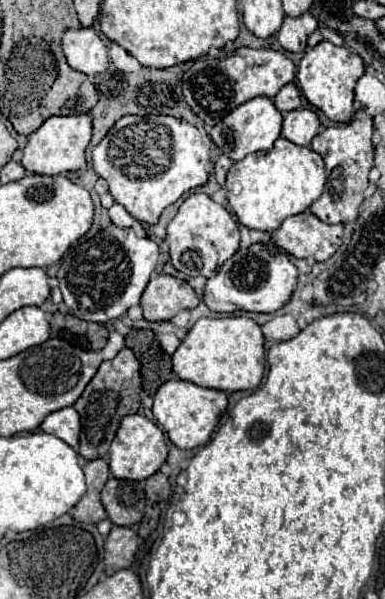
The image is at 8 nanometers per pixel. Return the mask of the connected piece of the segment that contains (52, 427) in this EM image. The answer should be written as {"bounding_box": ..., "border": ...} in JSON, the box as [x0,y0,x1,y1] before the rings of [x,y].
{"bounding_box":[42,407,80,449],"border":[[[64,407],[54,413],[50,413],[42,425],[42,431],[52,433],[66,441],[72,449],[78,449],[78,439],[80,439],[80,415],[76,413],[74,407]]]}

